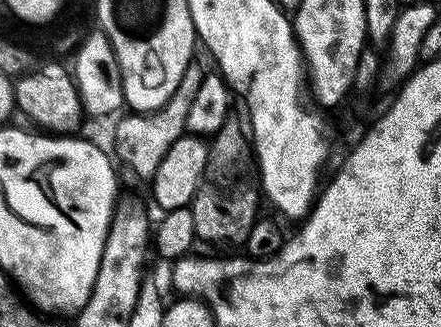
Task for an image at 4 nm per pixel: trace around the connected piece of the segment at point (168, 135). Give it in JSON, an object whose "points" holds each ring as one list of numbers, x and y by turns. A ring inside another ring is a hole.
{"points":[[192,61,187,66,173,97,165,101,156,111,150,113,127,113,124,119,116,118,115,151,120,155,125,166,135,175,140,175,143,181,149,181,157,173,157,165,169,153,169,149,187,131,189,105,193,105,193,97,197,97,197,89,205,74,205,68,199,61],[119,119,119,120,118,120]]}

